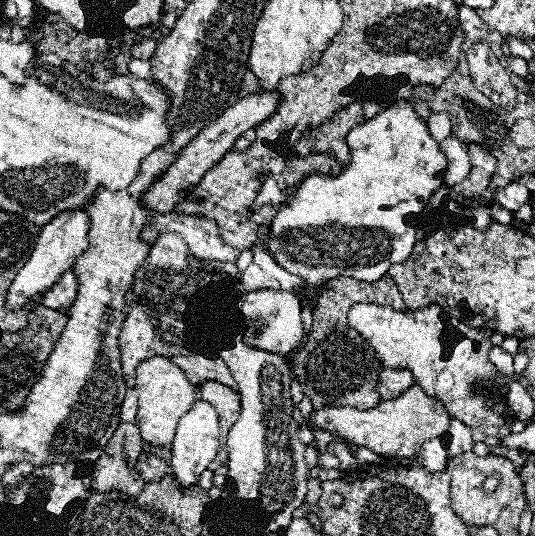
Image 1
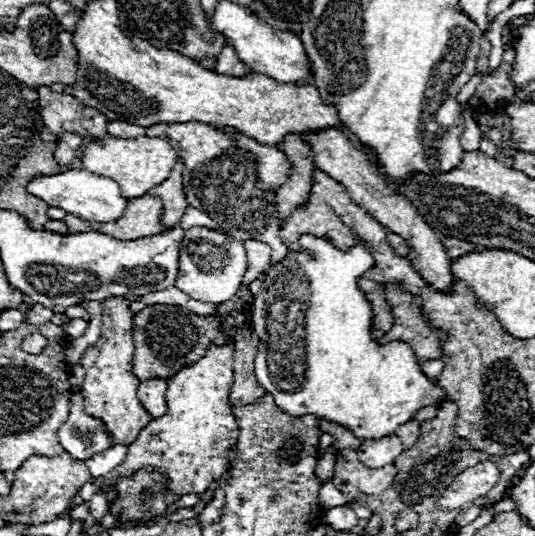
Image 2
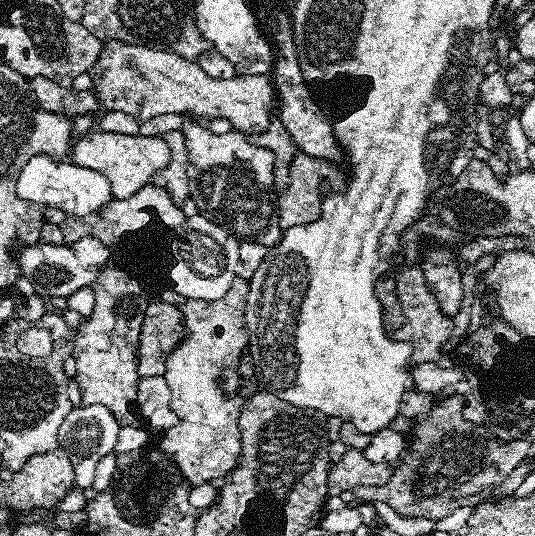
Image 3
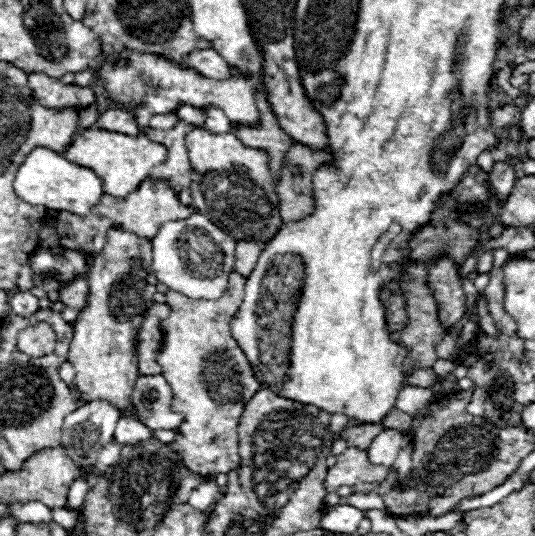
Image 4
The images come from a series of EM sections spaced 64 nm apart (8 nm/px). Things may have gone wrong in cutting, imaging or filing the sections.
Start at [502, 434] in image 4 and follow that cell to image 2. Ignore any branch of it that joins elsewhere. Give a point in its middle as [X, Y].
[426, 469]

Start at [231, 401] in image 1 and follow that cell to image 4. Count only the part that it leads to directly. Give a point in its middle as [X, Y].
[144, 213]

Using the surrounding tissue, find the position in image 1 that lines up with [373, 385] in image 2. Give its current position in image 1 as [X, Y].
[386, 165]

